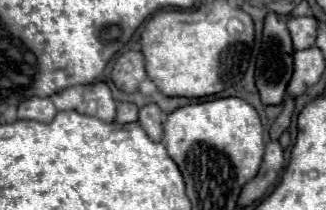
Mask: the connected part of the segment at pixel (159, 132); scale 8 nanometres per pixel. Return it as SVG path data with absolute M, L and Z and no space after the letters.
M147 104L139 110L139 124L153 142L161 142L163 138L163 118L165 114L157 104Z

